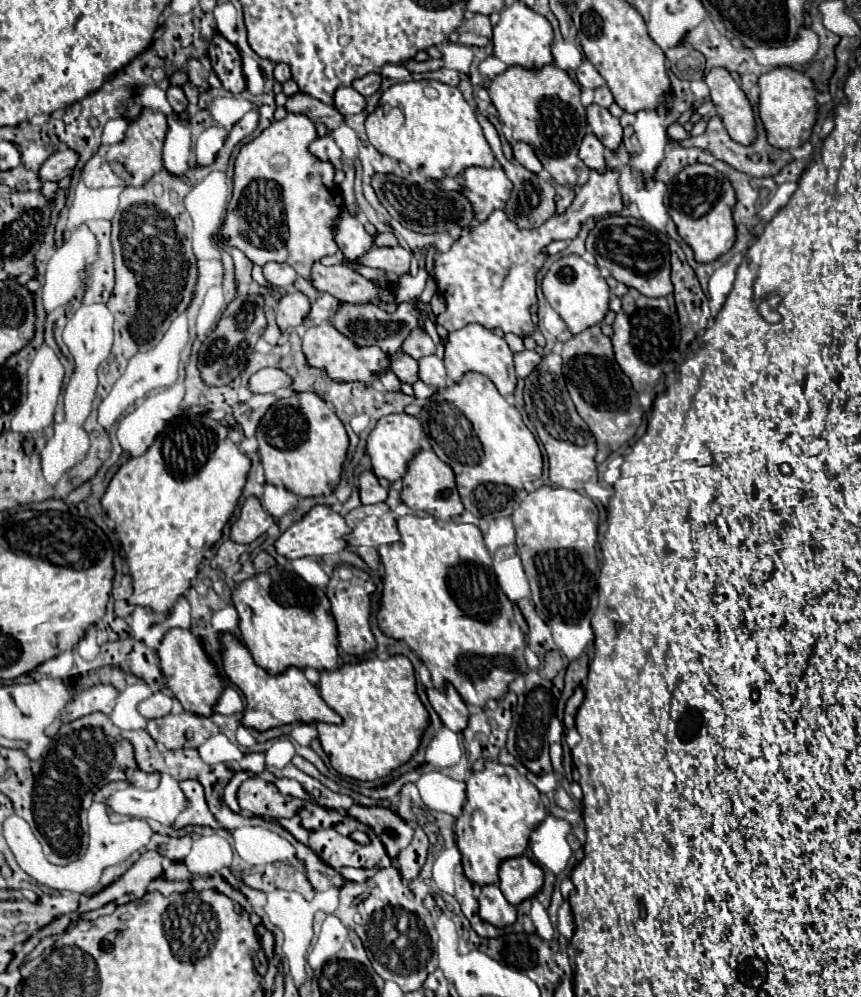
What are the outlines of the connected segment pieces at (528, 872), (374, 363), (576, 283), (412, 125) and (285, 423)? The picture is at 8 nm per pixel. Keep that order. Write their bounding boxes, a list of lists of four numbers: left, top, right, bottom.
[[498,854,544,906],[302,322,390,386],[542,254,610,334],[366,80,494,180],[256,392,348,496]]

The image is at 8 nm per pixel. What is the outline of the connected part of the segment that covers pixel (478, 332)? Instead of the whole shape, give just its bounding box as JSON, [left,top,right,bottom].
[444,324,516,396]

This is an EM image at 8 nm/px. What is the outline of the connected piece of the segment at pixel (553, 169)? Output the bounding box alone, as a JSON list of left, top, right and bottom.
[488,64,590,188]

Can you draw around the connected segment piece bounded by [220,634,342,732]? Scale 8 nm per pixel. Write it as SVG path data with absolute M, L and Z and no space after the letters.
M222 634L220 642L222 642L224 672L242 690L242 694L246 696L246 702L248 702L244 708L242 726L264 732L264 730L278 728L284 724L294 724L294 722L308 722L308 724L316 724L316 722L340 724L342 722L342 718L326 706L318 688L306 680L302 670L288 668L286 672L282 672L278 676L270 676L264 668L260 668L254 662L248 648L240 640L236 640L230 634Z

